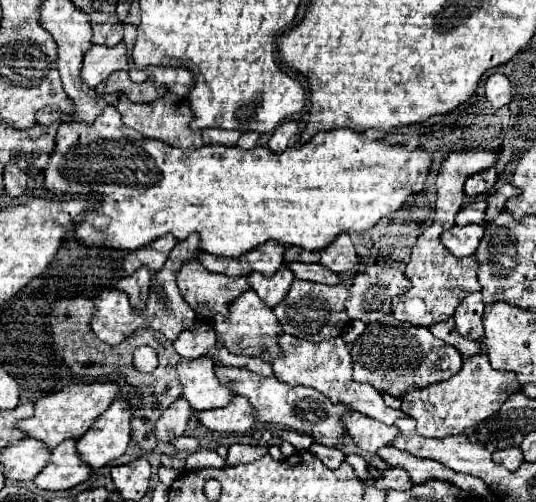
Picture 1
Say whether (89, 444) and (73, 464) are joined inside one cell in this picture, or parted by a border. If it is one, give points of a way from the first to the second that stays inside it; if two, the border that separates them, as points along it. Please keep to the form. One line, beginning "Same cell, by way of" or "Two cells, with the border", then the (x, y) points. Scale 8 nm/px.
Two cells, with the border (79, 439), (77, 449), (79, 450), (80, 456), (84, 459), (84, 462), (88, 463), (88, 466), (92, 467), (92, 470), (95, 473)

